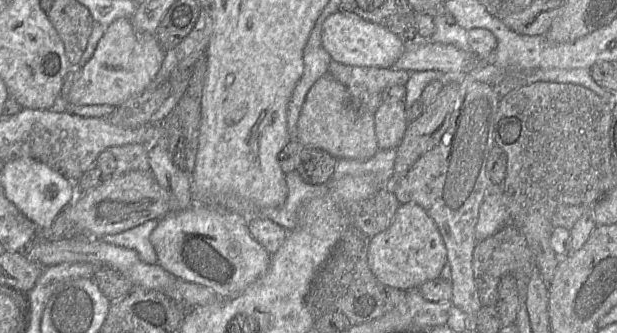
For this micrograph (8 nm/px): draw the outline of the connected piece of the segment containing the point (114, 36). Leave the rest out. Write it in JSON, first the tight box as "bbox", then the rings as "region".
{"bbox":[65,18,165,107],"region":[[[119,18],[105,28],[92,57],[83,68],[72,66],[74,81],[65,102],[68,105],[109,104],[114,107],[120,106],[133,96],[137,96],[150,84],[162,65],[165,52],[157,40],[156,34],[139,32],[134,29],[129,18]]]}

